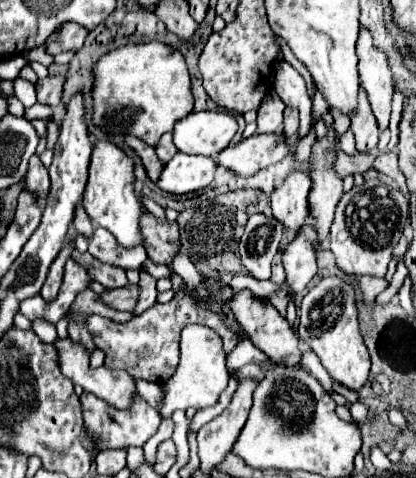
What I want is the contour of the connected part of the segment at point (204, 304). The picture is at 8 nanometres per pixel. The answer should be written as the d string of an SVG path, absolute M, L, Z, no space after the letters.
M204 278L202 284L196 288L186 286L186 292L178 292L170 302L166 304L154 304L148 308L142 316L134 316L128 322L112 322L102 316L88 316L86 326L92 334L92 340L96 348L106 352L106 366L118 368L130 372L134 378L144 378L150 382L162 382L168 380L174 374L174 368L178 366L178 332L190 324L204 324L218 332L224 344L224 352L234 350L242 336L226 326L226 320L230 318L226 312L226 302L234 296L234 290L216 278Z

